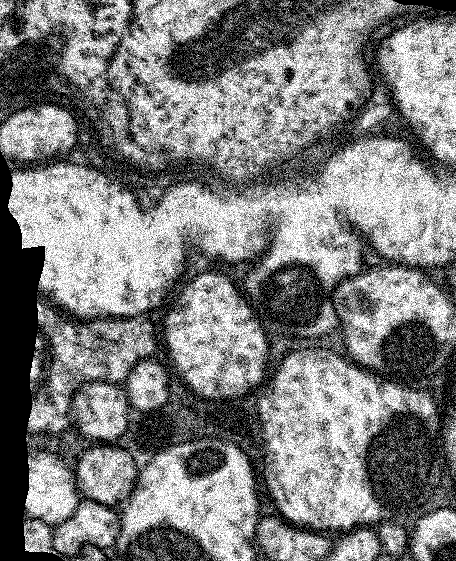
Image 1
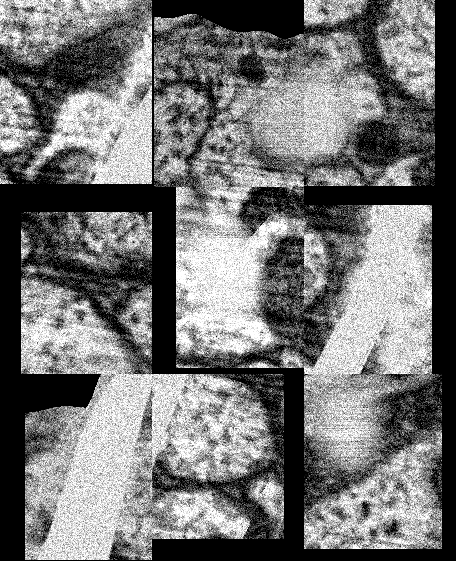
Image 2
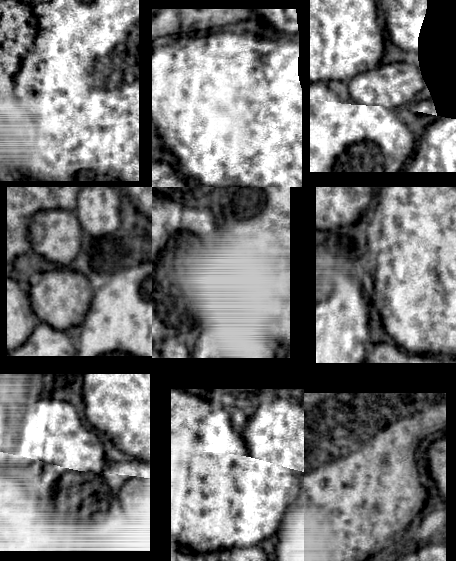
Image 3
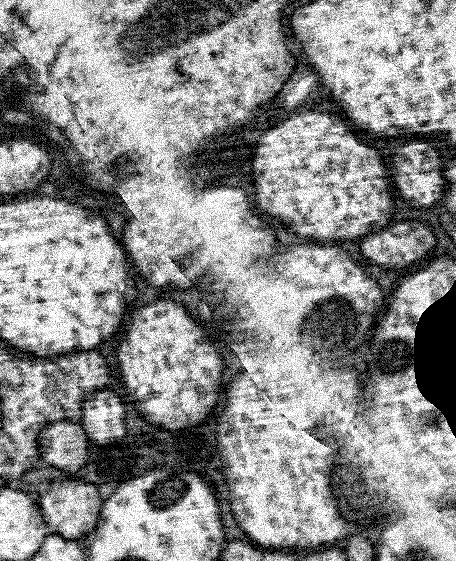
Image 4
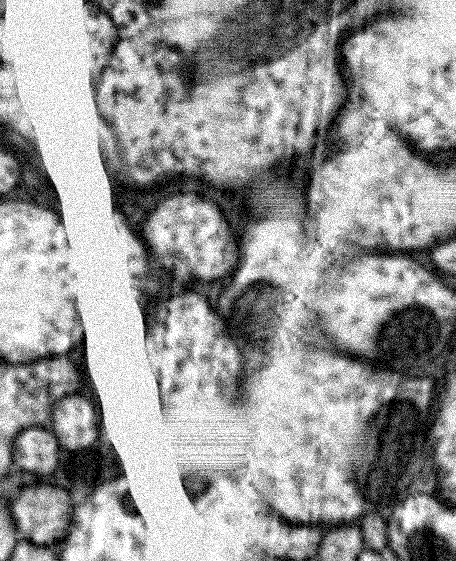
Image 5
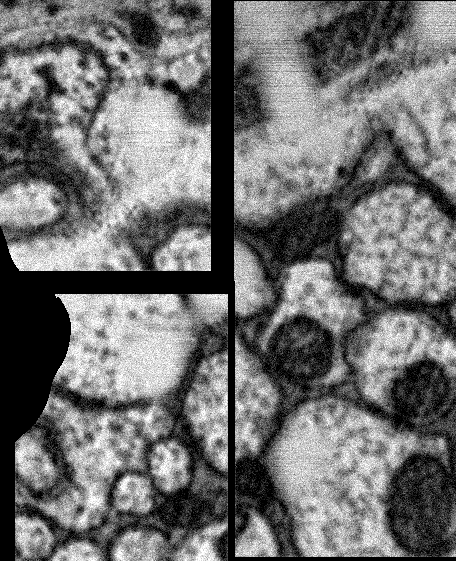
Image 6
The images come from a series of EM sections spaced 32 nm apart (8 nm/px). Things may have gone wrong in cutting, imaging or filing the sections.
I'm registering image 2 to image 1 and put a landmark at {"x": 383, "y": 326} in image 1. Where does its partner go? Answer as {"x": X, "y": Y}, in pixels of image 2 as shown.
{"x": 240, "y": 194}

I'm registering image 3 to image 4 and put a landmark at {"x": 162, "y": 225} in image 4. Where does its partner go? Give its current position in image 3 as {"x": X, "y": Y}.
{"x": 303, "y": 449}

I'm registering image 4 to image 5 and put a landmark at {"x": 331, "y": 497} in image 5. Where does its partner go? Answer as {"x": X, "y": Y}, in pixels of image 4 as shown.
{"x": 307, "y": 521}

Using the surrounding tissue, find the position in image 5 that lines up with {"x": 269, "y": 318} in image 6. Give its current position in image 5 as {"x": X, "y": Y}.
{"x": 232, "y": 282}

